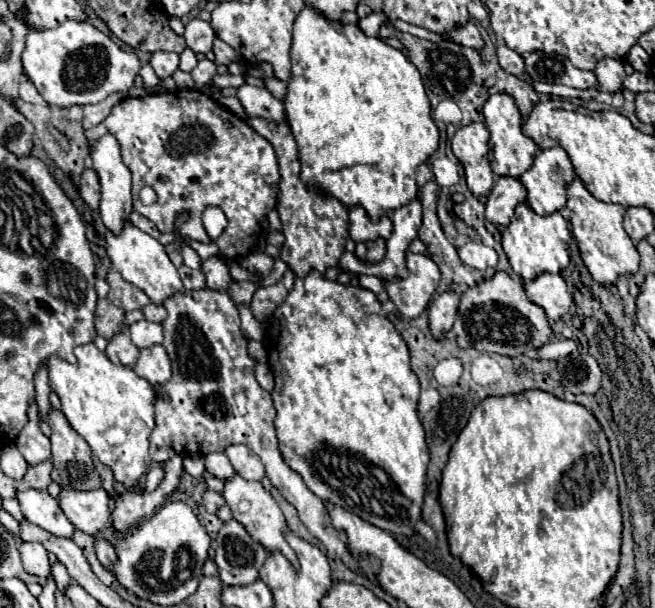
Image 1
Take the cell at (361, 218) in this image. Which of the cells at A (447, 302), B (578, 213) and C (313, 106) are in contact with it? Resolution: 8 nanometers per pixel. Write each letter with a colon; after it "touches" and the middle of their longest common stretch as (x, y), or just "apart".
A: apart
B: apart
C: touches (367, 212)

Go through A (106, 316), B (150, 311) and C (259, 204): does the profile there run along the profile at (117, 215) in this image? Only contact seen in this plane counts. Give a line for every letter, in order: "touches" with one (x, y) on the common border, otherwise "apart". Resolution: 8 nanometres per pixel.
A: apart
B: apart
C: touches (123, 162)

